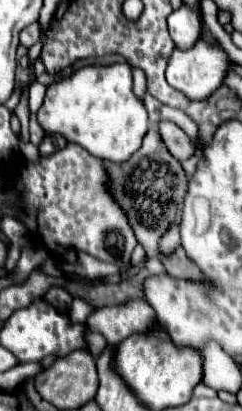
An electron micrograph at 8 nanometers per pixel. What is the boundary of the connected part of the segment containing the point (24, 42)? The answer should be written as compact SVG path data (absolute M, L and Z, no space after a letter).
M38 22L32 24L32 26L28 26L28 28L24 28L24 30L20 32L20 46L30 48L30 46L36 44L38 40L40 40L40 24L38 24Z

